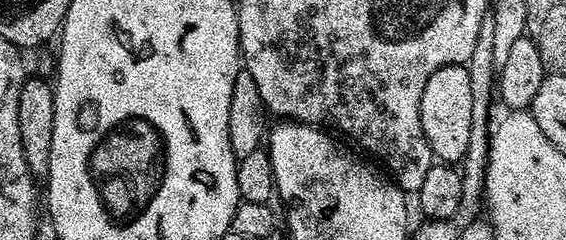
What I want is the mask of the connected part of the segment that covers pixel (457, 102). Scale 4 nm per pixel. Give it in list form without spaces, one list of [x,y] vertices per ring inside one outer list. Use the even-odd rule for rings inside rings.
[[[454,63],[437,69],[421,93],[421,129],[425,129],[432,156],[448,165],[462,161],[469,146],[469,125],[473,125],[473,92],[466,66]]]

